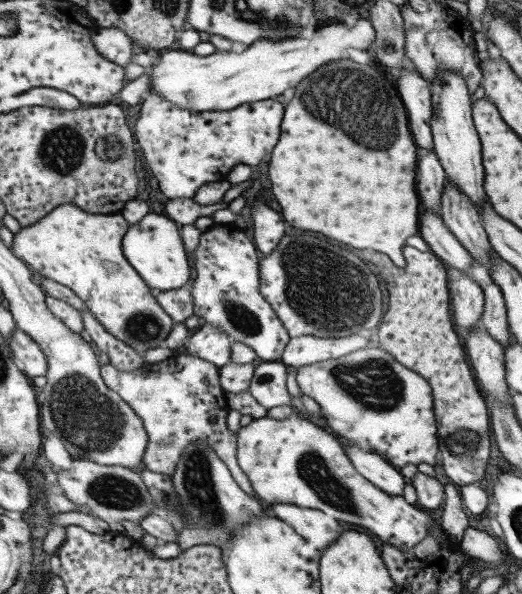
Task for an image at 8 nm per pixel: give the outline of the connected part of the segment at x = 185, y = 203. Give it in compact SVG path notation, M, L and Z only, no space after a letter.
M193 198L169 199L166 204L167 216L173 219L176 224L192 225L199 217L210 217L219 209L228 208L229 203L218 202L212 205L198 205Z

